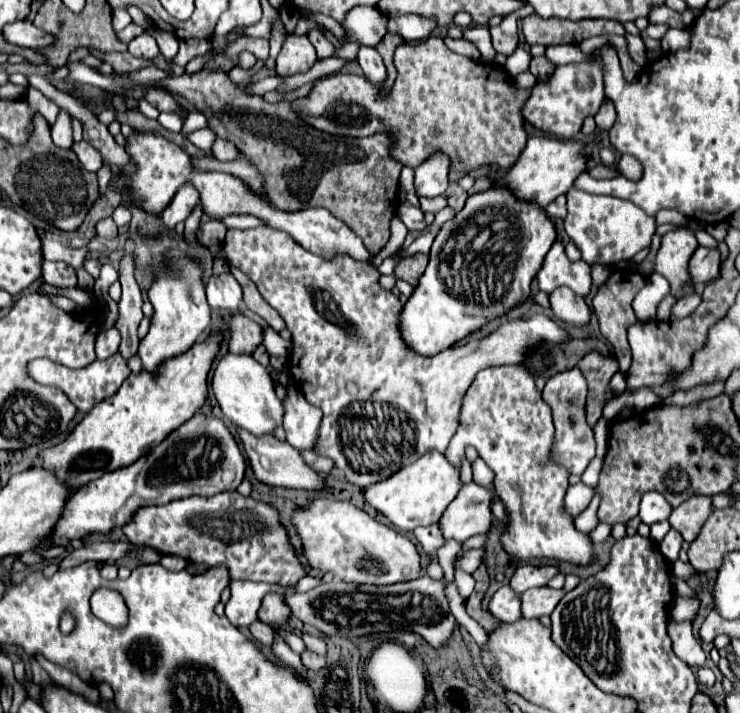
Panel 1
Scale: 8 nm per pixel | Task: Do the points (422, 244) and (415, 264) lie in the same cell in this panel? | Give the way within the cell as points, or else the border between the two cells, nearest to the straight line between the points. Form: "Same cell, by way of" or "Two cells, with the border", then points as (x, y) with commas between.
Two cells, with the border (401, 258), (419, 252), (429, 254)

